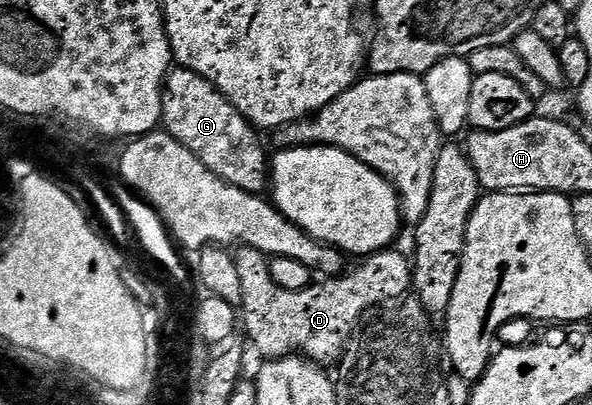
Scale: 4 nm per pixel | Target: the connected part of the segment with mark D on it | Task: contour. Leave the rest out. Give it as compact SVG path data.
M238 246L233 251L234 263L236 264L236 276L240 276L240 296L242 304L240 307L240 322L246 325L246 334L250 342L263 355L266 360L276 358L289 358L294 355L309 358L315 364L327 364L334 362L346 350L346 341L354 334L358 321L362 318L365 310L373 306L382 306L393 298L401 299L409 295L412 290L412 262L398 251L398 248L387 248L379 253L371 254L365 259L363 266L358 266L354 271L343 273L341 276L322 280L319 286L310 286L297 294L294 290L285 290L280 283L274 279L270 271L267 255L261 254L251 246Z

